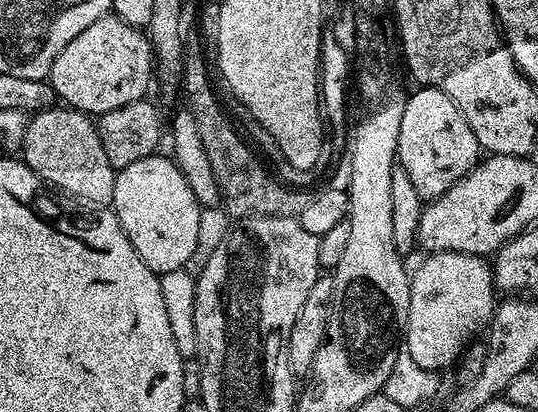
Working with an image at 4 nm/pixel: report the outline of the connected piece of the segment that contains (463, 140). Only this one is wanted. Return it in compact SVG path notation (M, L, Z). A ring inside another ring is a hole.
M423 86L415 89L415 94L407 102L401 103L402 119L400 120L400 136L398 137L398 157L397 165L404 168L408 174L408 180L412 180L416 192L424 200L439 198L452 184L456 184L465 174L476 165L480 158L480 147L476 136L472 136L472 128L460 116L456 104L431 86Z

